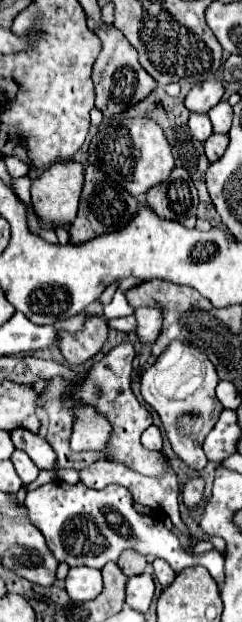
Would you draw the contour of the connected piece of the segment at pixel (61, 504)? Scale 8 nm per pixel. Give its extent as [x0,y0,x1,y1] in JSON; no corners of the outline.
[25,481,223,585]

